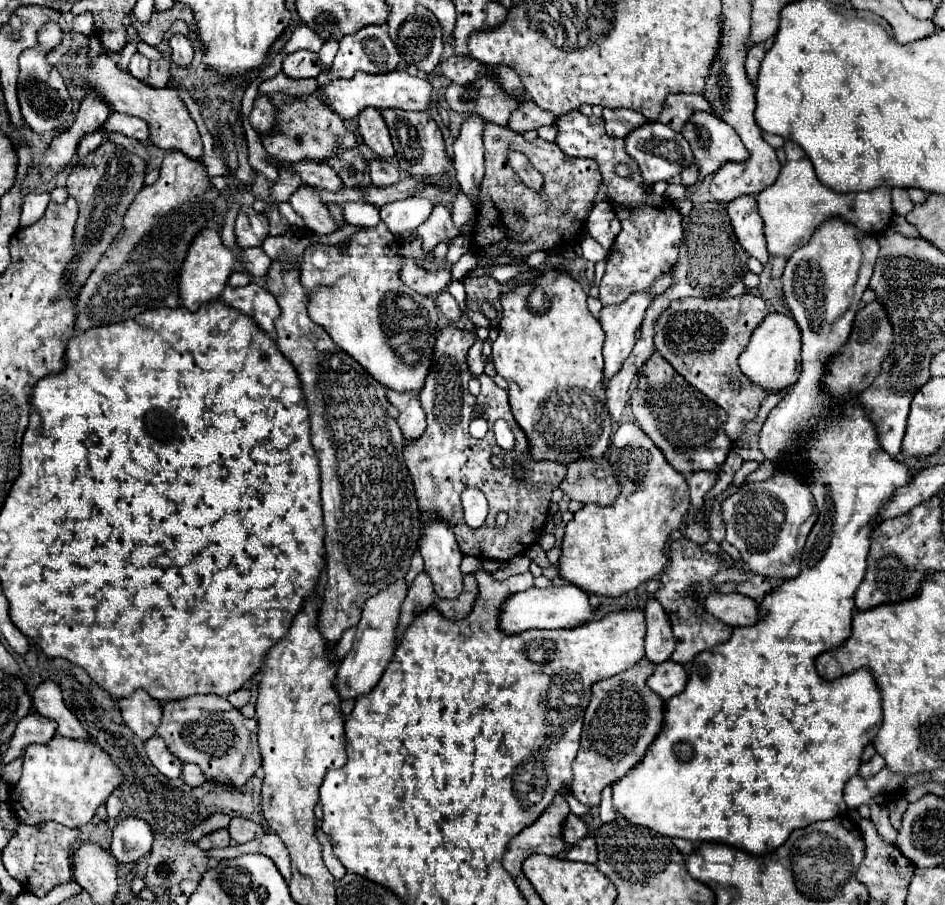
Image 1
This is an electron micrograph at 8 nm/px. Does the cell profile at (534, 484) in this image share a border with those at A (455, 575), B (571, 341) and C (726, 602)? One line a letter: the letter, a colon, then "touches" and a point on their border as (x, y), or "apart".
A: touches (450, 530)
B: touches (526, 437)
C: apart

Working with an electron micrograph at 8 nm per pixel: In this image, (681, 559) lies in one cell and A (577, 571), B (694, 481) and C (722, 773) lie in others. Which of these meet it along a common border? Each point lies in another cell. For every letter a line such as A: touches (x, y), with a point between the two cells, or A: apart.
A: touches (667, 559)
B: apart
C: touches (714, 647)

